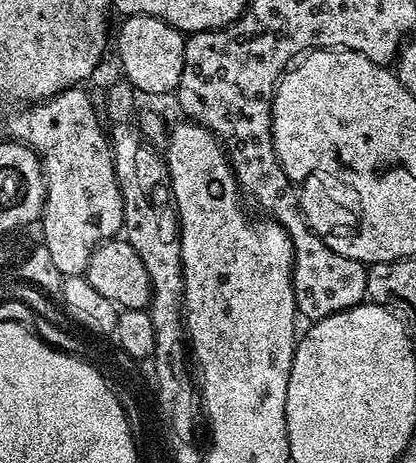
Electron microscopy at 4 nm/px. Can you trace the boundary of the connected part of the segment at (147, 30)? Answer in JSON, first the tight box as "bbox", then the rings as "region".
{"bbox":[119,17,185,93],"region":[[[127,17],[119,29],[119,65],[132,89],[143,93],[171,93],[179,88],[181,67],[185,63],[185,37],[156,17]]]}

